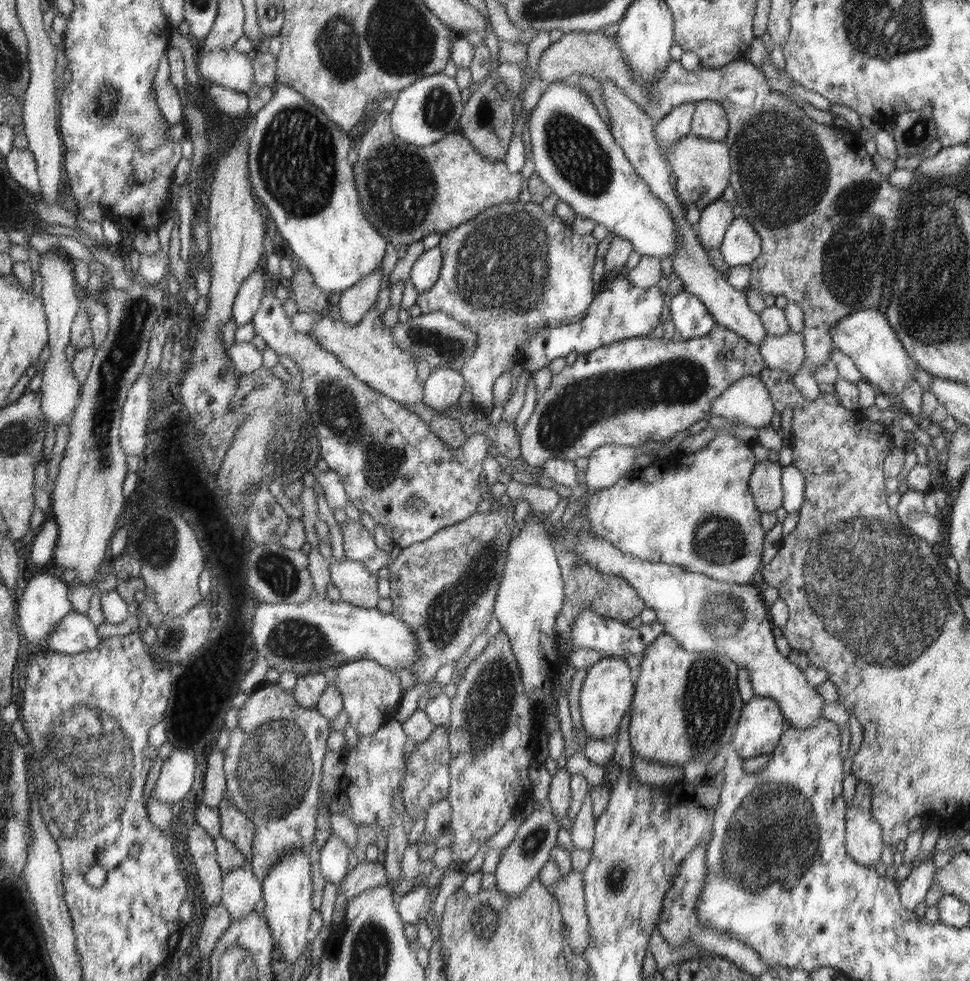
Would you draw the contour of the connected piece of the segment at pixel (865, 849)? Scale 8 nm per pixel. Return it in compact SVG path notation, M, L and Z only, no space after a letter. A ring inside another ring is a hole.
M856 798L848 804L846 810L845 848L854 861L864 867L872 867L878 862L882 850L882 834L880 823L874 820L868 810L862 810ZM856 802L856 806L852 804Z

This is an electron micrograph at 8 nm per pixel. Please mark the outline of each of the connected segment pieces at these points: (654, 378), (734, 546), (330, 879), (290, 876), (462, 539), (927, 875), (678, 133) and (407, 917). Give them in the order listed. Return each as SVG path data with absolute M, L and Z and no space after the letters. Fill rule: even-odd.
M721 325L704 337L681 342L662 341L663 336L660 339L644 336L602 346L578 356L574 364L554 375L519 434L520 458L530 467L542 468L553 458L572 462L578 458L588 459L594 450L604 445L643 448L668 443L678 432L713 416L712 403L734 382L746 376L759 376L765 367L759 346Z
M717 431L716 437L710 440L706 447L697 450L693 454L681 453L680 458L677 460L677 466L670 464L670 468L666 468L666 471L658 470L658 462L656 462L656 464L652 464L647 468L634 470L629 475L627 474L625 477L618 479L614 486L588 495L586 517L588 517L590 527L600 538L610 541L615 547L636 558L646 559L648 562L681 566L686 571L705 574L720 582L754 584L754 578L758 578L758 570L762 570L762 562L766 562L766 534L770 534L770 530L762 530L762 526L760 526L760 510L756 507L756 499L749 487L749 477L753 475L758 463L752 448L754 448L754 441L744 442L730 433Z
M333 835L320 850L318 862L323 878L328 884L340 884L348 873L350 850L347 844Z
M298 850L286 854L269 871L261 890L265 902L262 915L268 920L276 951L282 954L285 962L296 963L308 946L308 922L312 914L310 858Z
M504 500L499 510L476 512L468 523L460 521L425 541L402 548L398 557L387 566L391 584L389 597L393 606L391 614L409 624L421 646L421 660L410 667L418 683L426 685L433 681L441 666L457 662L474 639L486 632L496 609L497 593L509 560L510 541L521 530L520 524L514 520L514 509L514 502Z
M929 855L918 868L912 869L906 880L899 884L901 902L912 911L924 900L924 896L932 886L932 878L936 878L932 861L934 857Z
M684 102L675 106L659 122L656 129L657 143L660 146L661 154L665 157L666 152L684 136L691 134L691 121L695 113L694 102Z
M421 885L395 896L398 912L406 924L425 922L432 908L430 891L427 886Z

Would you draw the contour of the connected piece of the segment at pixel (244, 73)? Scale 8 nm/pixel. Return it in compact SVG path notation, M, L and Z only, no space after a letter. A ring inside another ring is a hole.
M198 45L196 55L197 74L203 76L203 80L242 93L248 93L248 89L256 84L252 59L246 53L236 51L235 47L204 53Z

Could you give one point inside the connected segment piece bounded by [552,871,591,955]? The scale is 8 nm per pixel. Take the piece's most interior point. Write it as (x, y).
(569, 890)

